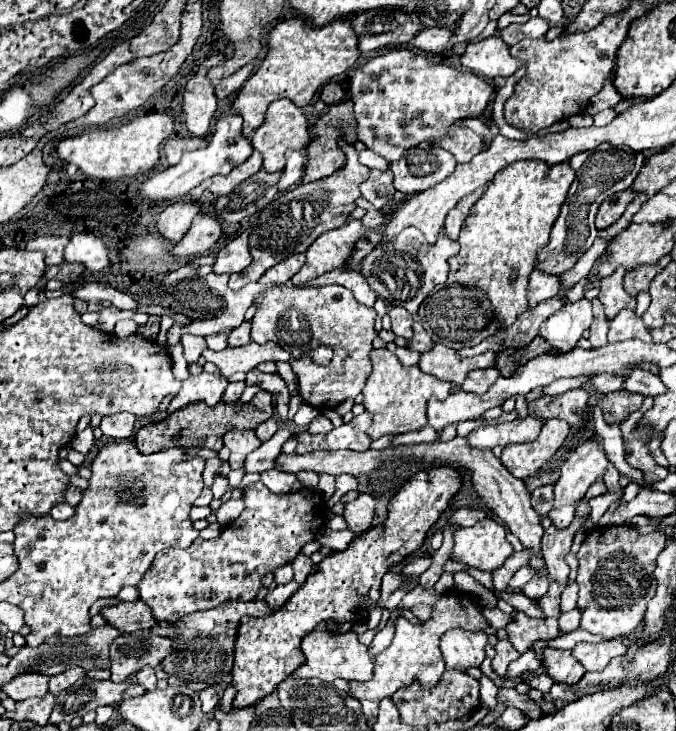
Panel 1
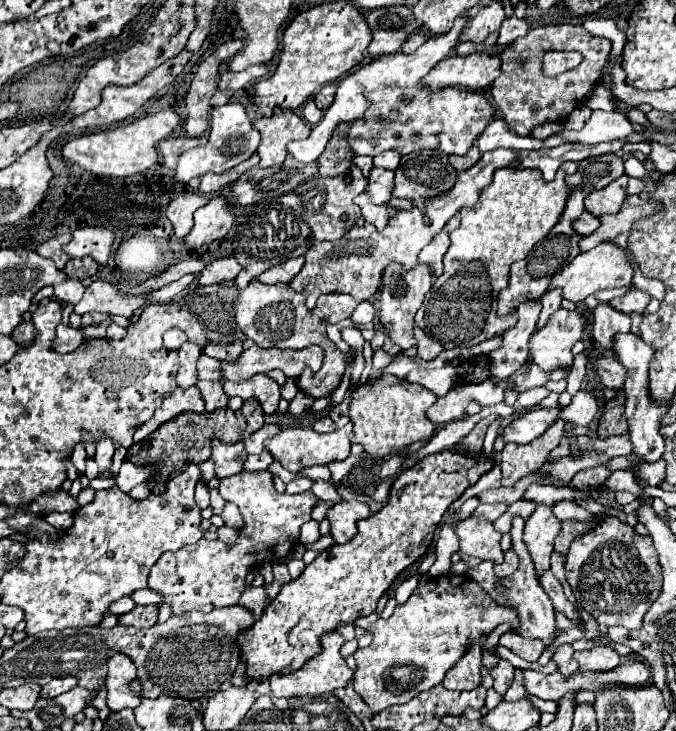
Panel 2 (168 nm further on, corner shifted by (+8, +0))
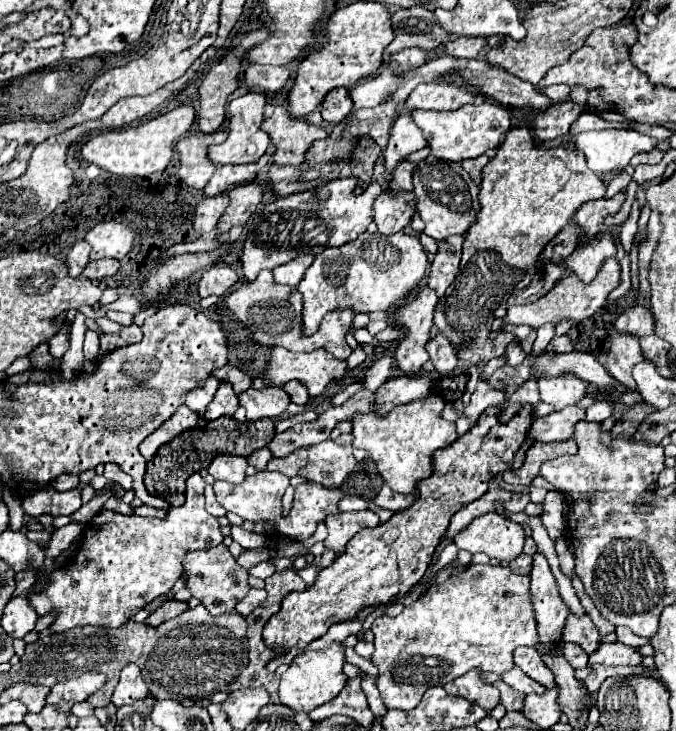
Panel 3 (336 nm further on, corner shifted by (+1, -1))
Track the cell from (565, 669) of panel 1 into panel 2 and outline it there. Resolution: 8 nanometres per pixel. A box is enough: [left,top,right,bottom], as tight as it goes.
[552,644,578,676]

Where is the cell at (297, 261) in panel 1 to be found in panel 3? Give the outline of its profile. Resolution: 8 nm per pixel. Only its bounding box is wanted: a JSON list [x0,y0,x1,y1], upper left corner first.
[273,255,313,287]

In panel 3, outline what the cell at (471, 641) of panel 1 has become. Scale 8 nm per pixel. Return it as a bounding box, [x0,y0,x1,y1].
[443,669,499,711]

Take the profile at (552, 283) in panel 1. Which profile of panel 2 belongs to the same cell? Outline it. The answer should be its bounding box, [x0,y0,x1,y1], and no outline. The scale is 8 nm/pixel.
[486,302,540,384]

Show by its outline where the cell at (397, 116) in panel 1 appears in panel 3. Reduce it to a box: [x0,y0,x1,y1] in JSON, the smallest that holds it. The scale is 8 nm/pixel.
[413,101,511,161]

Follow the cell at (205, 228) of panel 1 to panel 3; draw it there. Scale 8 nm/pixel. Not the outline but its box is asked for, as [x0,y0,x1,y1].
[217,183,263,233]

